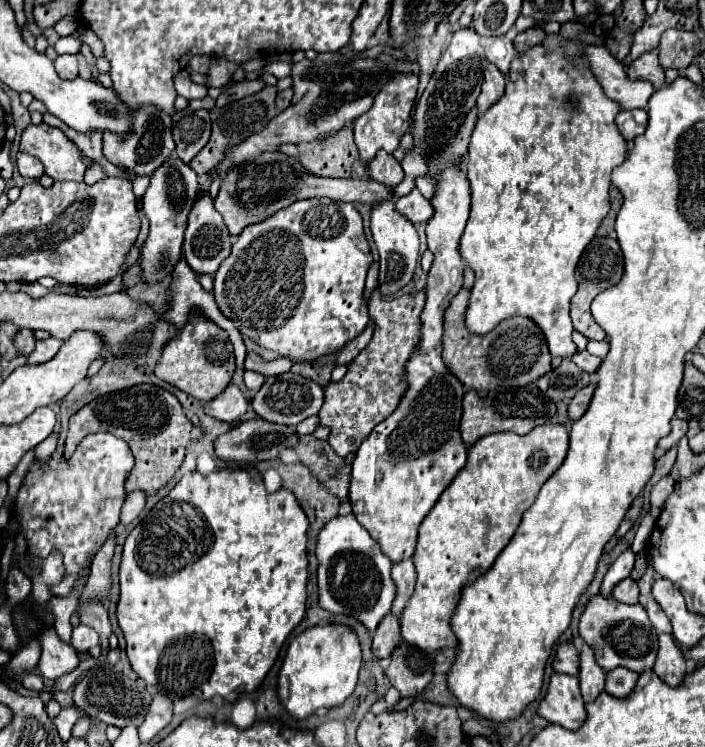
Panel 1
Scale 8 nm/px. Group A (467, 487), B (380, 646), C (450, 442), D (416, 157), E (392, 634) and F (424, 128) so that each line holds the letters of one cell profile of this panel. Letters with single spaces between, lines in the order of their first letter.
A
B E
C
D F

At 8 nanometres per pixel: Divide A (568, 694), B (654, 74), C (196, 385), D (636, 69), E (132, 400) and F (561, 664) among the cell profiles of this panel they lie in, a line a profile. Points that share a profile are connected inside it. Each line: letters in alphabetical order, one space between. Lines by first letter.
A
B D
C
E
F

